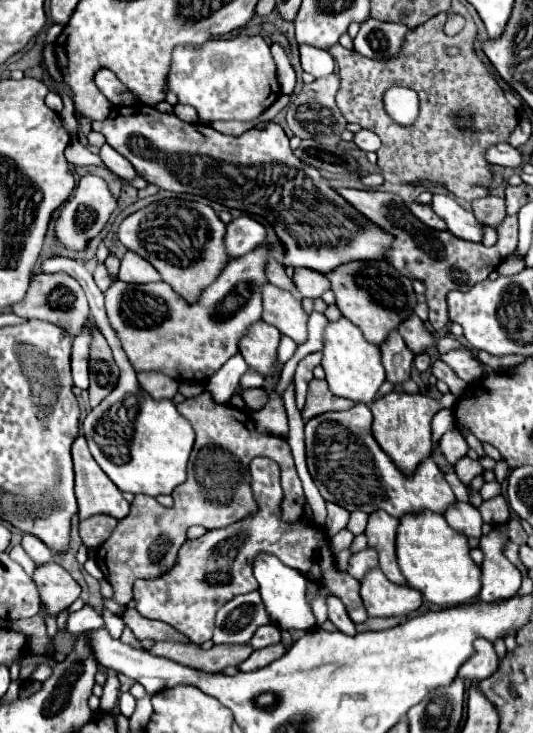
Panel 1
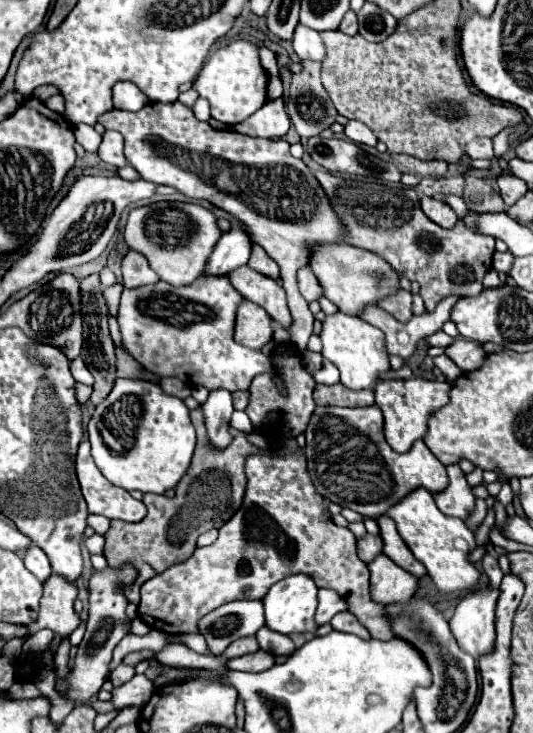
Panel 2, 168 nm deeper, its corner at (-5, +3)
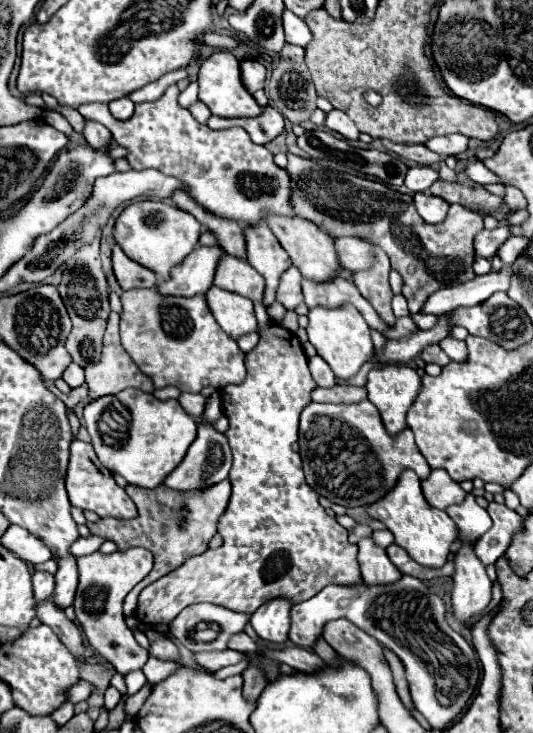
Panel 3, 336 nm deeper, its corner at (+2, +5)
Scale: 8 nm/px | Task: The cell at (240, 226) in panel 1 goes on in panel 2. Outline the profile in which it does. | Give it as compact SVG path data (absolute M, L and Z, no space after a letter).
M231 228L215 244L207 266L205 276L225 276L239 266L245 266L249 260L251 240L241 228Z

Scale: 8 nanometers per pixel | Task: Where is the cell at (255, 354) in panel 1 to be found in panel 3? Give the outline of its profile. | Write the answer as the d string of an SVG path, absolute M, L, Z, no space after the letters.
M212 286L206 292L206 300L214 318L230 338L238 340L240 336L258 330L254 304L248 298L222 290L218 286Z

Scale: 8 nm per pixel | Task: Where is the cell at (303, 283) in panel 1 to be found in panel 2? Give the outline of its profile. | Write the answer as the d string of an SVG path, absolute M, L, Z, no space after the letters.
M307 266L297 272L297 284L299 284L301 296L303 296L307 302L313 302L313 300L317 300L319 296L323 296L323 290L321 290L317 278L313 278L313 272L309 272Z

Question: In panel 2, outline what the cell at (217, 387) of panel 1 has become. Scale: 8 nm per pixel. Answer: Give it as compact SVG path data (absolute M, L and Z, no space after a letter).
M213 390L203 404L205 426L207 426L207 442L211 448L225 450L233 436L229 432L229 418L233 414L233 398L229 390Z

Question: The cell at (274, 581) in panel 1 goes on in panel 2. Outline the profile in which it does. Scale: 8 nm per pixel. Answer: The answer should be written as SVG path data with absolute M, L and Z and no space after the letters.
M295 574L271 586L267 596L263 598L265 606L265 626L273 632L291 634L291 632L315 632L317 624L313 622L313 614L317 608L317 586L309 576Z

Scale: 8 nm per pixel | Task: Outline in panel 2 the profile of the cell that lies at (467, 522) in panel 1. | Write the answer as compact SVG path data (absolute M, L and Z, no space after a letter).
M453 464L447 468L449 474L449 484L445 490L441 490L441 494L433 494L437 508L447 514L447 516L457 516L467 520L467 516L473 512L475 508L475 496L471 486L465 480L463 470Z

